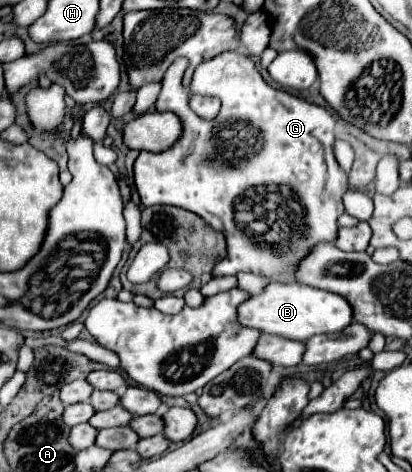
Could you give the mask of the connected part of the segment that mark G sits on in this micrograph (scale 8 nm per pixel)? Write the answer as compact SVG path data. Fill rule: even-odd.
M226 51L226 53L222 53L222 55L218 55L218 57L210 59L210 61L200 63L200 65L196 67L196 71L194 71L194 79L192 79L192 85L190 85L190 87L184 87L184 85L182 85L182 75L184 75L184 69L180 69L180 59L176 59L176 61L168 67L168 71L164 73L162 89L160 89L160 95L158 95L158 101L156 101L156 111L172 111L172 113L176 113L176 115L182 119L184 133L182 133L180 141L176 141L176 143L172 145L172 149L168 149L168 151L164 151L164 153L140 151L140 155L138 155L136 161L134 161L134 185L136 185L136 191L138 191L138 195L140 195L142 207L152 207L152 205L174 205L174 207L184 207L184 209L194 211L196 215L200 215L210 227L222 231L222 233L226 235L226 241L228 241L228 257L214 265L214 269L212 269L212 275L214 275L214 277L238 275L238 273L242 273L242 271L252 271L252 273L266 275L266 277L274 277L276 273L288 273L288 271L292 271L292 267L296 265L296 261L300 261L300 259L304 257L304 253L308 253L308 249L310 249L312 245L316 245L316 243L320 243L320 241L336 241L336 221L338 221L338 217L344 213L342 195L348 191L348 177L346 177L346 173L340 169L340 165L338 165L338 161L334 159L334 153L332 153L334 125L336 125L336 119L334 119L332 111L326 109L326 107L308 103L308 101L304 101L304 99L300 99L300 97L296 97L296 95L290 95L290 93L282 91L282 89L274 89L272 85L268 85L268 83L262 79L262 75L258 73L254 61L252 61L248 55L234 53L234 51ZM190 93L200 93L200 95L214 95L214 97L218 97L218 99L222 101L222 109L220 109L218 117L216 117L214 121L204 121L204 119L200 119L200 117L190 109L190 105L188 105ZM258 133L260 133L260 153L256 153L256 157L244 157L244 155L250 151L250 145L258 145ZM232 143L234 143L234 159L238 159L238 161L232 161L232 159L226 157L226 149L228 149L228 145L232 147ZM302 219L304 219L304 233L300 233L300 237L292 237L292 241L288 241L290 235L292 235L294 231L300 231ZM236 225L238 225L248 237L252 237L256 243L268 243L268 245L272 245L272 249L280 249L280 247L284 247L284 245L286 245L286 247L280 249L280 253L272 253L272 249L268 249L268 245L256 245L254 241L248 241L248 237L244 237L244 233L240 233L240 229L236 229Z

